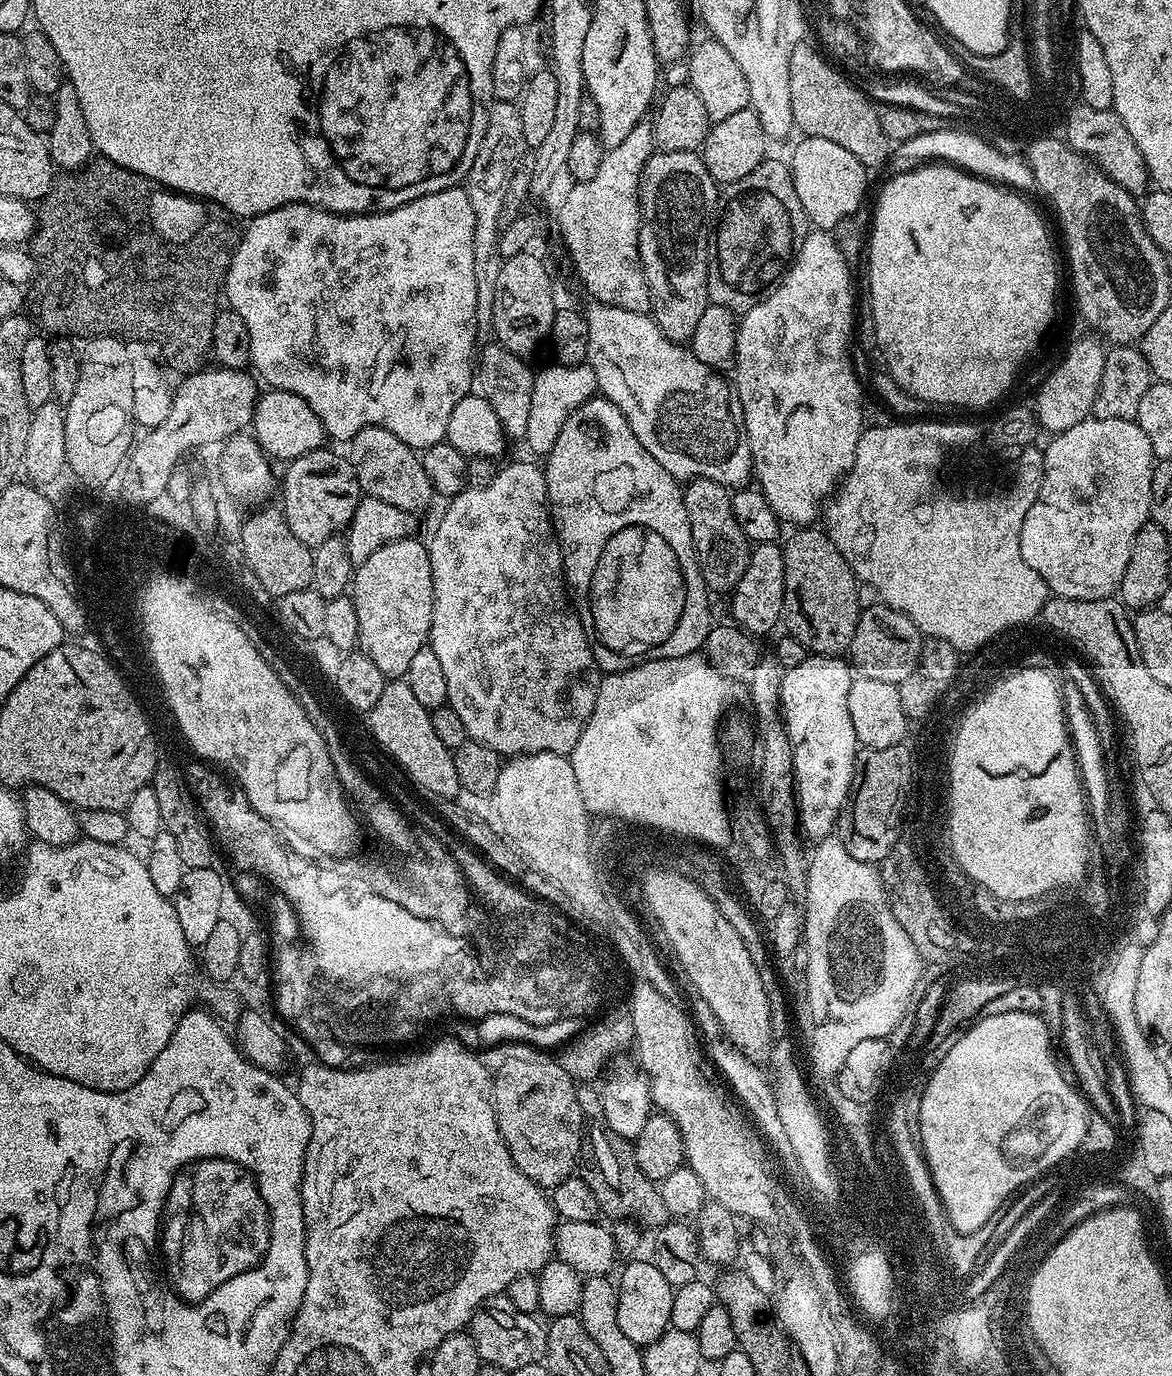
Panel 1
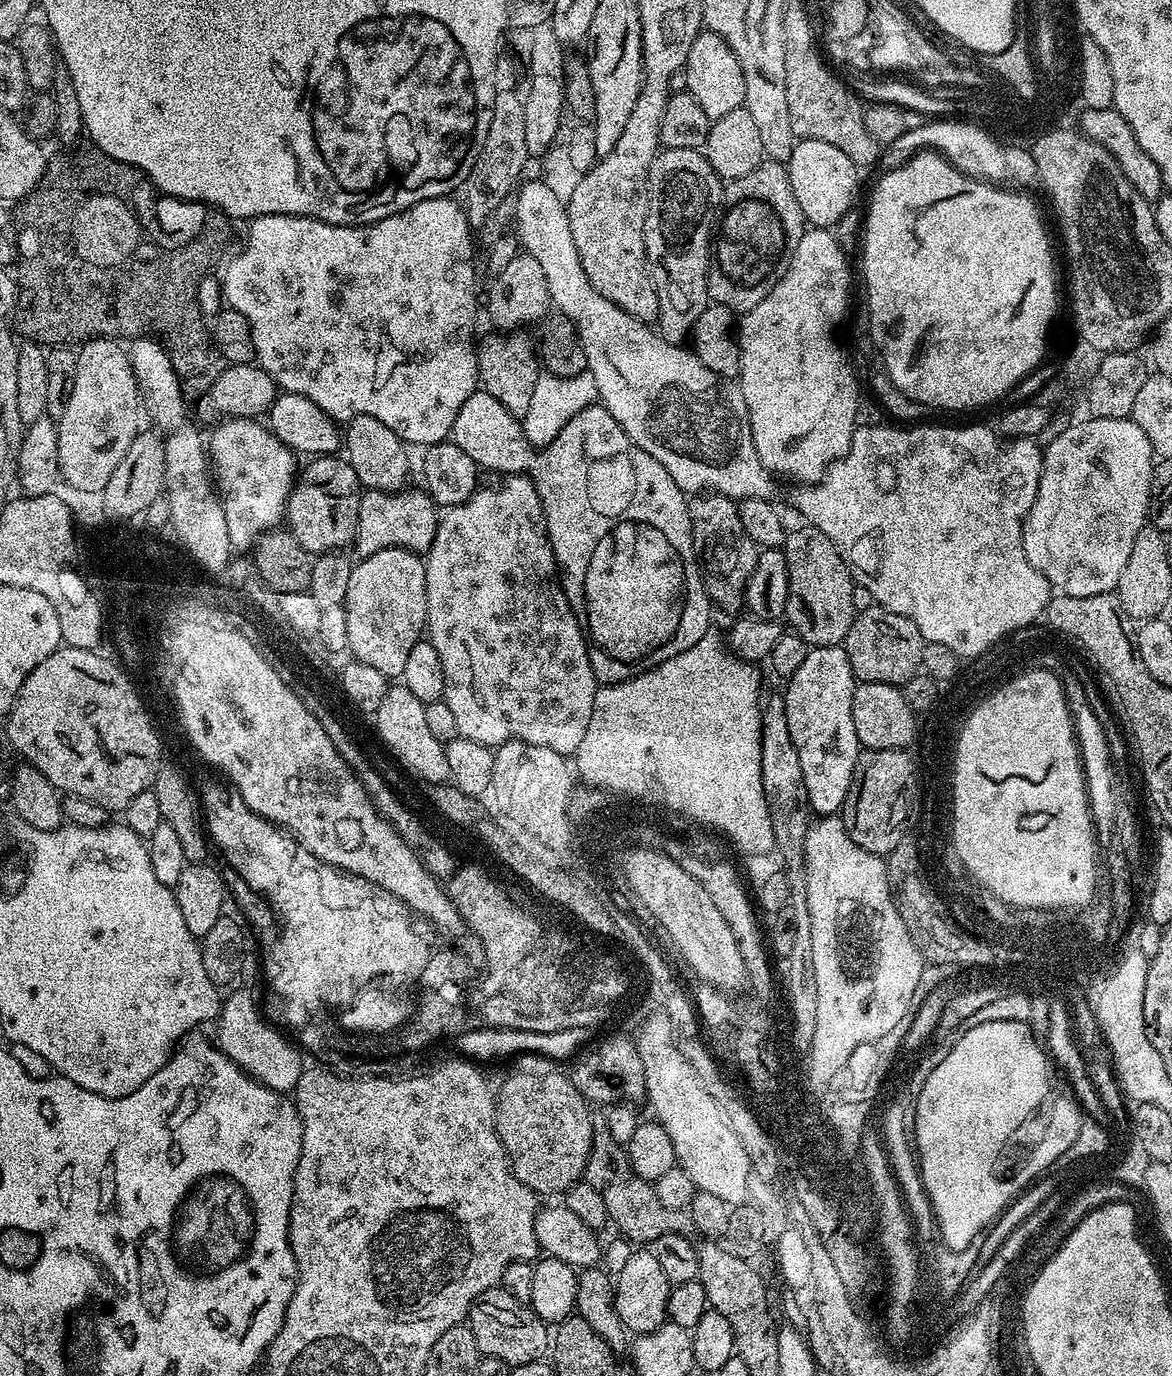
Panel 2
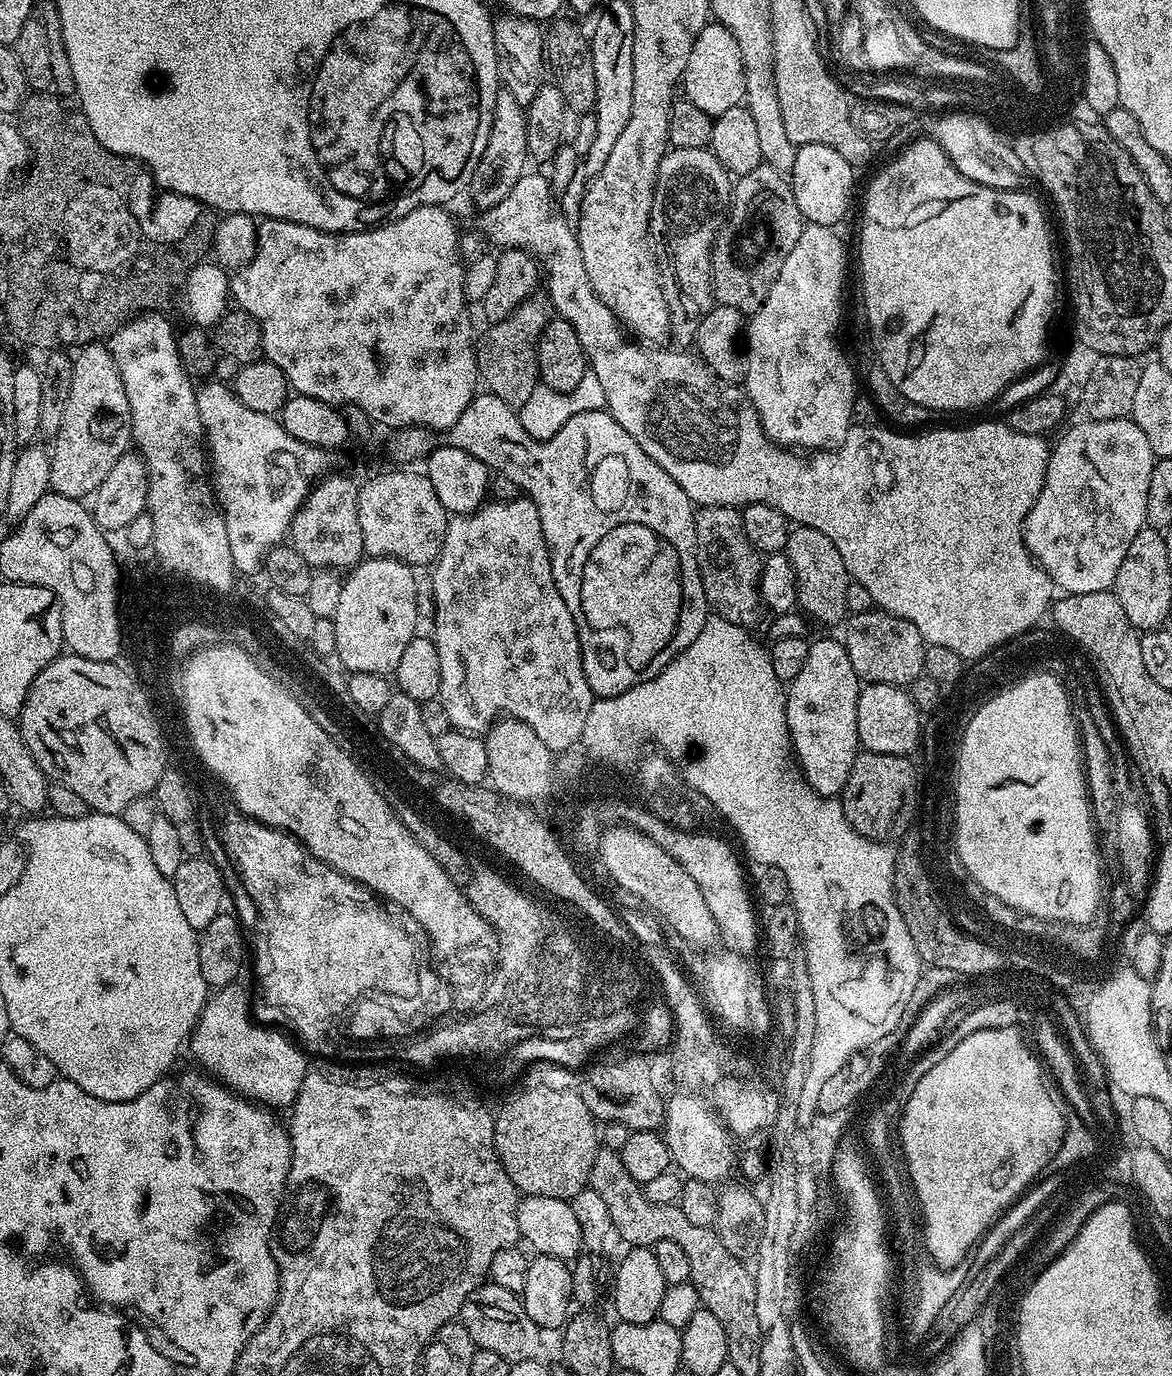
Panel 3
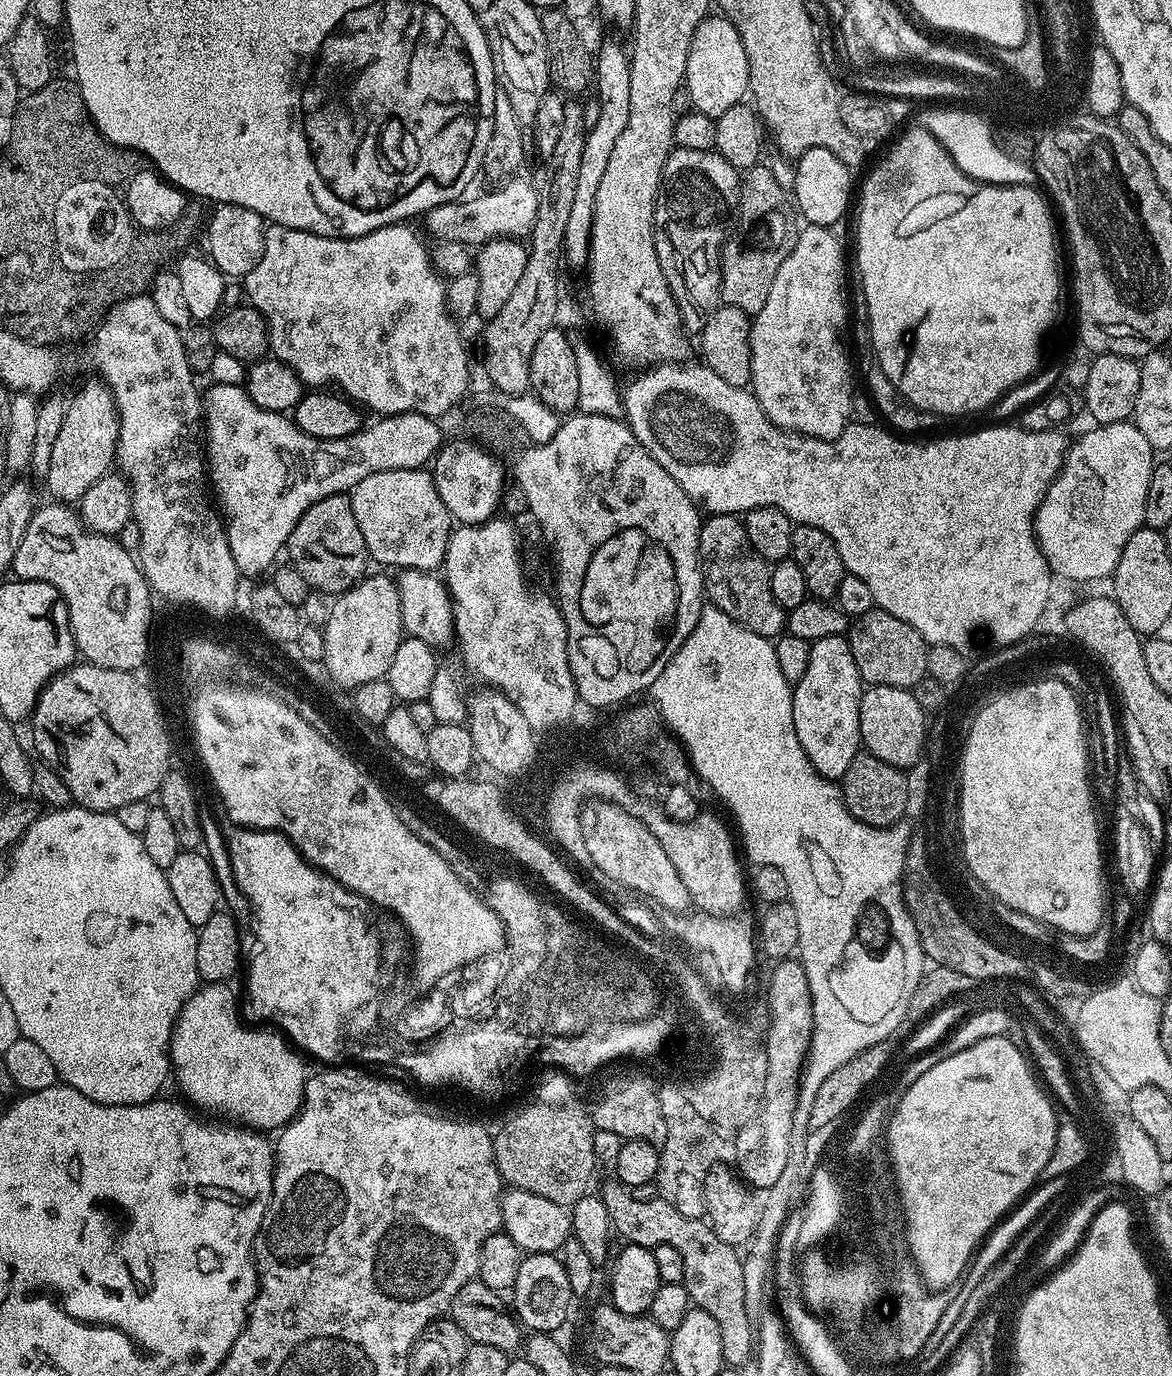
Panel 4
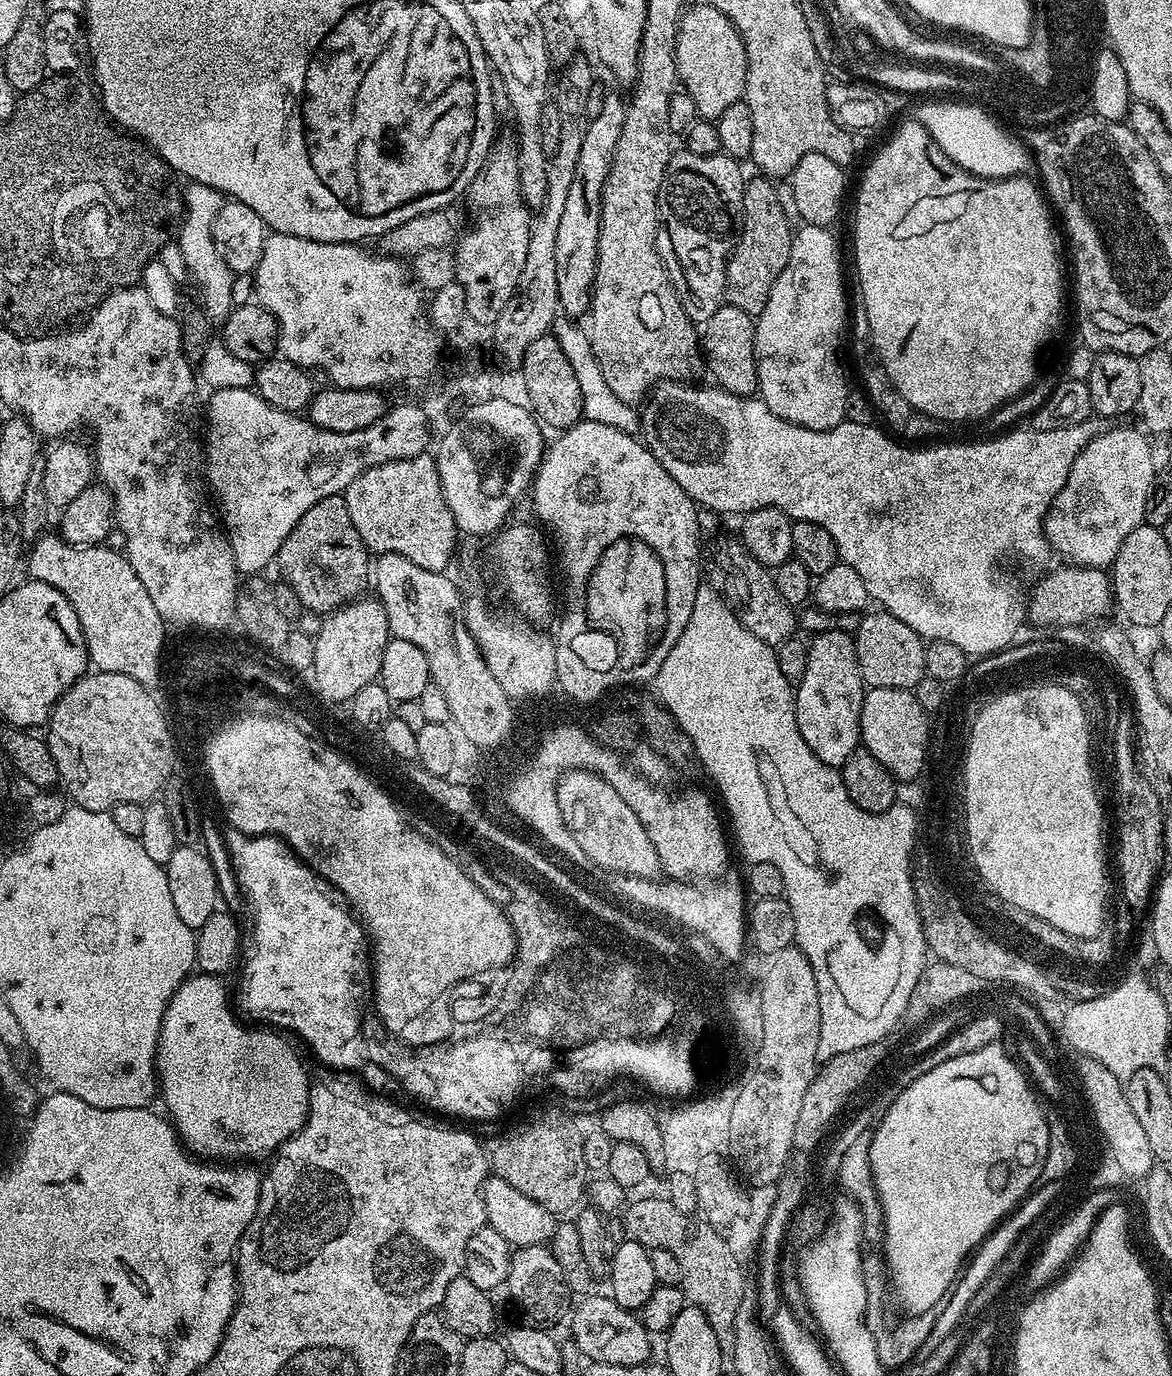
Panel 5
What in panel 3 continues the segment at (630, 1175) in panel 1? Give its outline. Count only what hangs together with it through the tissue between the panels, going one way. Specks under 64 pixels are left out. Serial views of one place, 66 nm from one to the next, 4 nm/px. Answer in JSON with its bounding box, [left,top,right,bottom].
[589,1147,702,1270]

